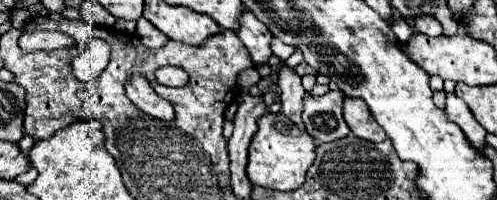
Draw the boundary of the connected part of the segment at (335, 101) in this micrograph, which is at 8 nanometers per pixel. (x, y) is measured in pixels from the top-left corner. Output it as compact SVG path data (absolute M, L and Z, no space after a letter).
M329 91L321 97L305 97L303 123L307 133L317 143L337 141L349 135L349 127L343 119L343 93Z

